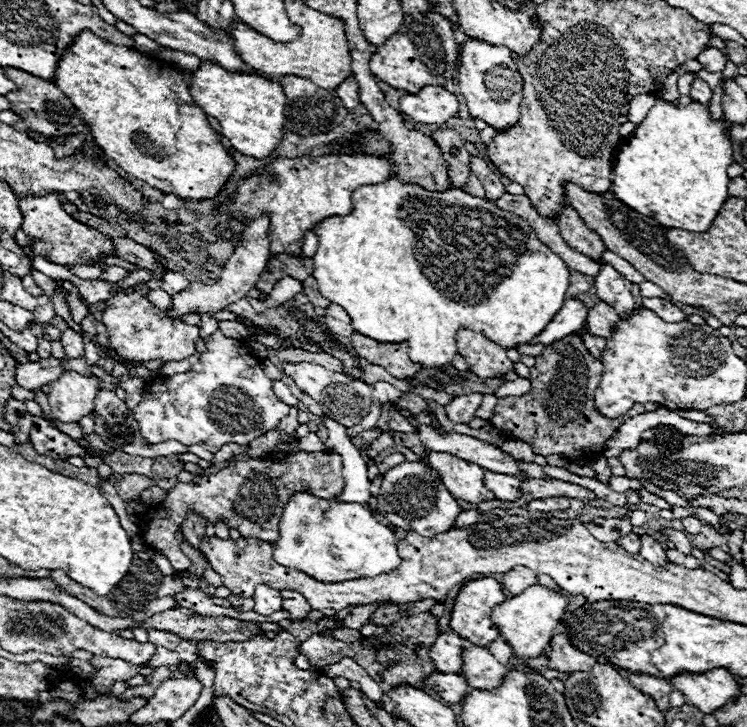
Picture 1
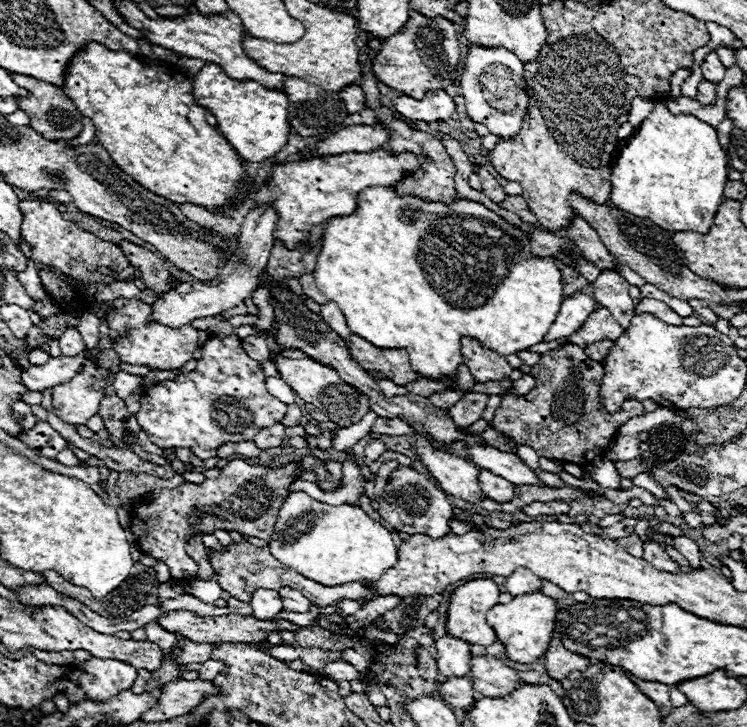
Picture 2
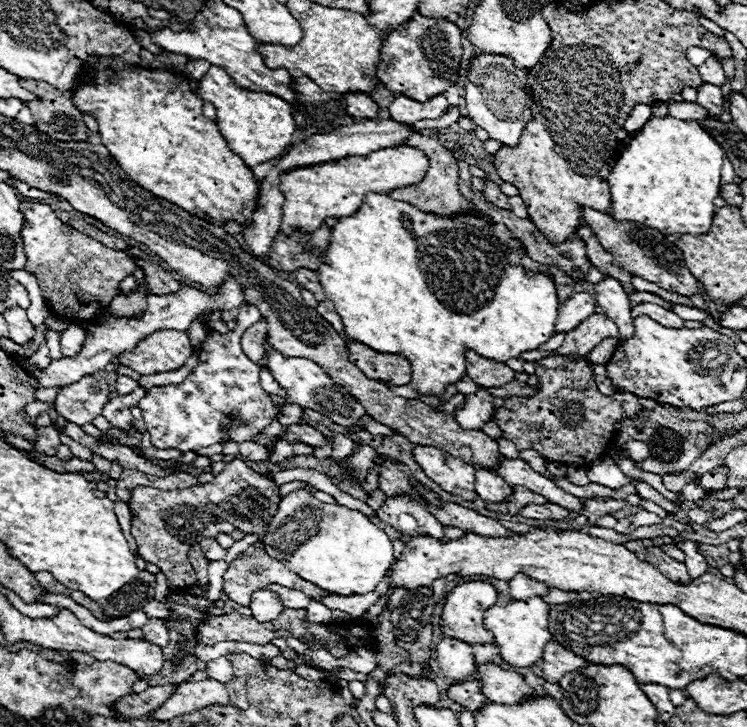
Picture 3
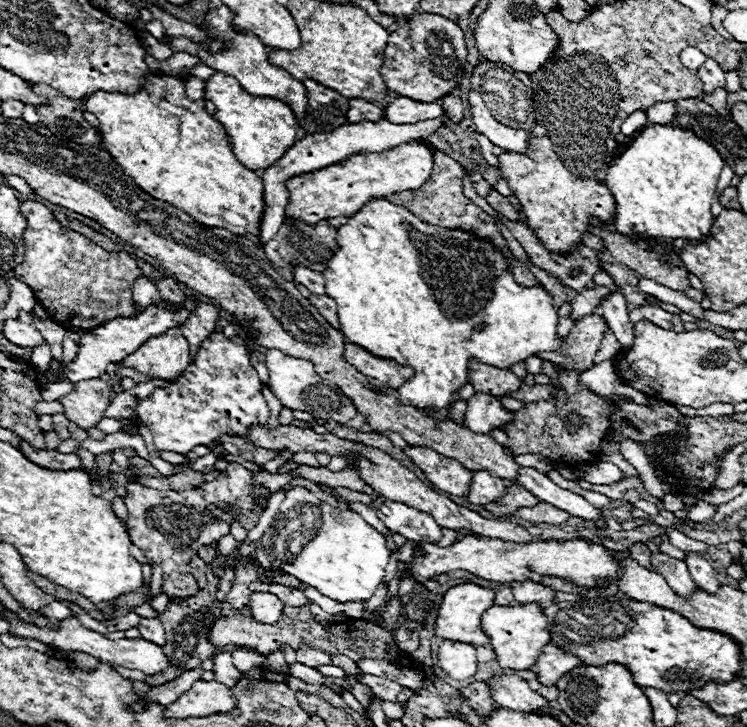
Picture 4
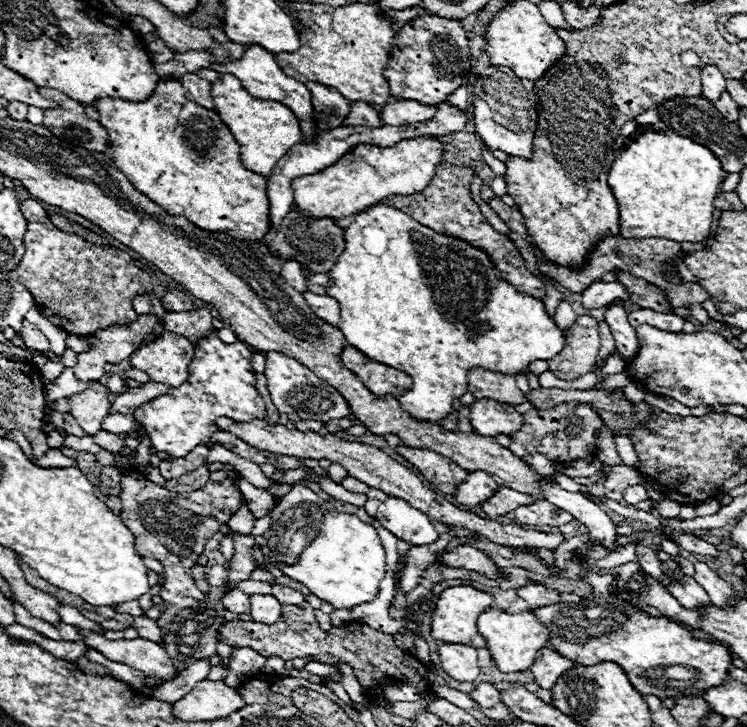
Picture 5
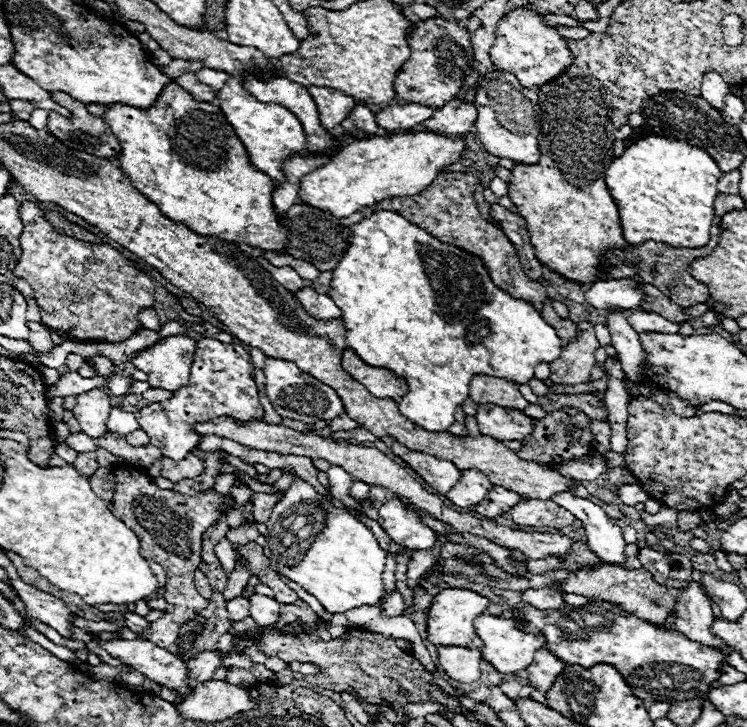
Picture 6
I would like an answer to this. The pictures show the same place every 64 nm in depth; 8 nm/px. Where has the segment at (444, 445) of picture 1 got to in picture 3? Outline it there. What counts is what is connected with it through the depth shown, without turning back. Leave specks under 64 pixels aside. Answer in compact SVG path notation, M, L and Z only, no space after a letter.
M504 460L498 474L510 482L510 486L526 486L528 490L534 490L536 494L542 494L546 502L558 504L570 512L582 512L584 504L582 498L576 498L562 488L558 488L552 480L544 478L536 470L532 470L524 460Z

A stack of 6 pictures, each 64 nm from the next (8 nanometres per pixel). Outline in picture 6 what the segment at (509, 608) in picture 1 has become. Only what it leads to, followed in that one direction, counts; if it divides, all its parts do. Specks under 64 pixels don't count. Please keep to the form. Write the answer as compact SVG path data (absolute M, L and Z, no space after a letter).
M482 614L474 620L474 626L478 630L478 638L482 638L482 658L492 664L502 674L512 674L518 670L526 670L534 662L536 650L544 648L544 636L542 634L524 634L518 630L518 622L498 618L492 614Z

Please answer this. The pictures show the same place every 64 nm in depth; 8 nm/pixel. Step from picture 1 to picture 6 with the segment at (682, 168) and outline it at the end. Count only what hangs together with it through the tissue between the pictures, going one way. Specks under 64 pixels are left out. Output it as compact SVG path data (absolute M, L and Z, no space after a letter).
M646 136L636 144L628 146L626 152L616 158L604 172L604 180L608 184L610 196L614 204L618 204L620 224L624 230L624 238L628 244L642 244L648 240L662 242L674 248L702 248L710 242L710 226L714 222L714 198L718 196L718 180L722 172L718 164L700 148L688 146L686 142Z

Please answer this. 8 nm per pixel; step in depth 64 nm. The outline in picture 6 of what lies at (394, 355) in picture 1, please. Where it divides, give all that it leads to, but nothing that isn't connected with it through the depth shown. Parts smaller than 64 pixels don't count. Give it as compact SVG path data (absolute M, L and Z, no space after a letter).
M350 348L342 354L342 368L356 378L356 382L362 382L370 394L378 398L394 398L396 402L408 392L408 384L402 378L396 378L386 368L374 368L362 362Z

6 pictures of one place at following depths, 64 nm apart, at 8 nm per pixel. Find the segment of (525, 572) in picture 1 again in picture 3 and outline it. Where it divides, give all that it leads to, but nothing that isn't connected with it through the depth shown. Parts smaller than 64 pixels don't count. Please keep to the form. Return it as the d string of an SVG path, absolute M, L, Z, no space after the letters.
M518 574L510 580L510 596L514 600L522 600L522 598L532 598L532 596L540 596L544 598L548 594L548 588L542 582L536 582L524 574Z

